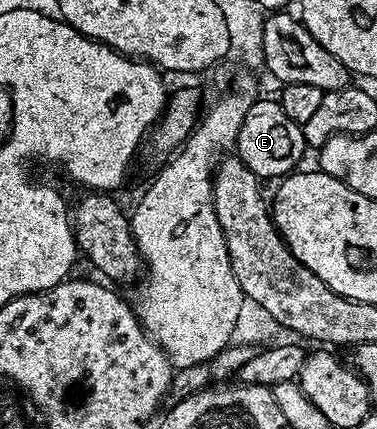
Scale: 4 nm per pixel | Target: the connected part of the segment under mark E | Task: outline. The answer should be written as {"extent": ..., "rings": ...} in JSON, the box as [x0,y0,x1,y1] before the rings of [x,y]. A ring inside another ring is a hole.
{"extent":[234,97,308,181],"rings":[[[259,97],[249,109],[249,113],[245,113],[245,121],[241,121],[234,150],[237,152],[237,158],[253,174],[259,176],[260,180],[278,181],[292,174],[302,164],[299,162],[303,159],[303,151],[308,150],[308,145],[303,139],[301,124],[286,115],[285,109],[281,109],[281,105],[274,98]]]}

